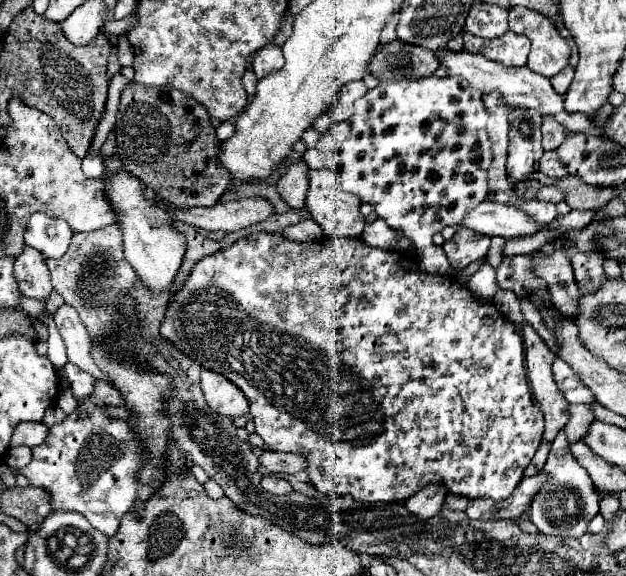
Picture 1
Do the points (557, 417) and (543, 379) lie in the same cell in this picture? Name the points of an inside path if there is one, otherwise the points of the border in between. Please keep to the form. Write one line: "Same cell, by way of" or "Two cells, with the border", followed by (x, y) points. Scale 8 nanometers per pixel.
Same cell, by way of (559, 402)

